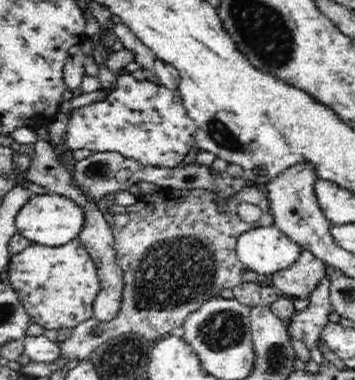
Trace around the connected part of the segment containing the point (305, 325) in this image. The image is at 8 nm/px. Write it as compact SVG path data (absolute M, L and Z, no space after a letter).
M326 265L326 277L322 284L314 292L309 294L310 303L302 311L296 312L291 318L291 323L286 323L288 337L290 340L302 340L306 348L314 348L322 328L327 325L328 316L332 314L332 305L330 300L330 276L335 274L335 268Z

